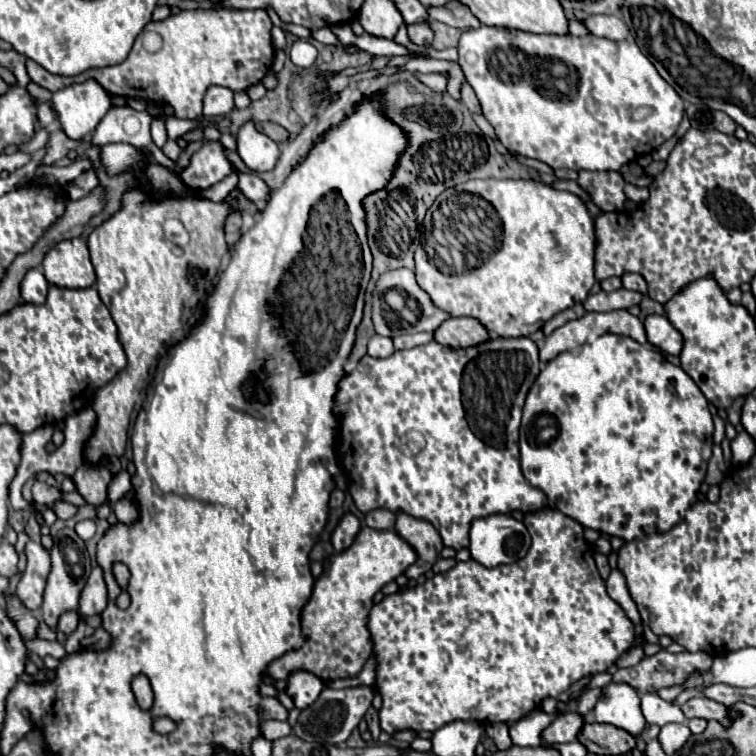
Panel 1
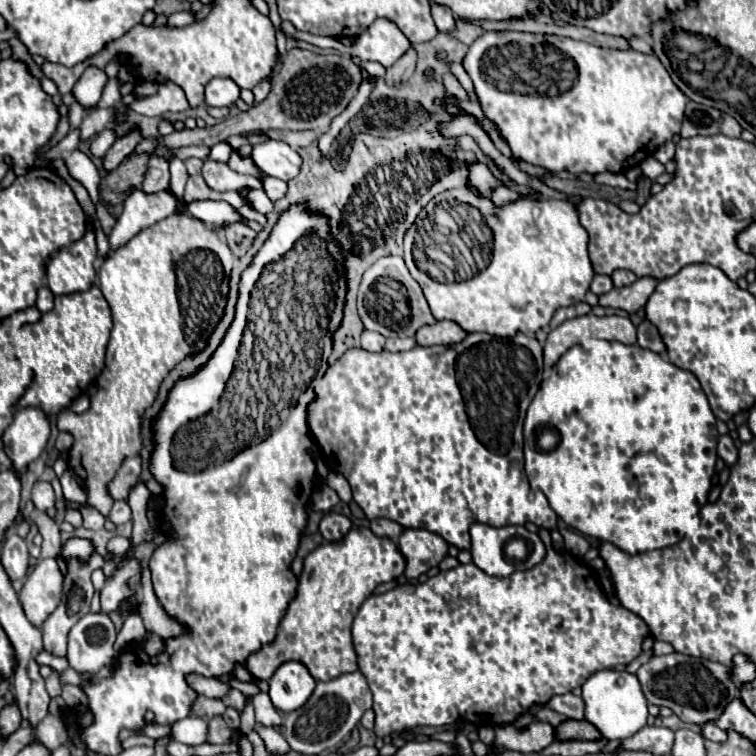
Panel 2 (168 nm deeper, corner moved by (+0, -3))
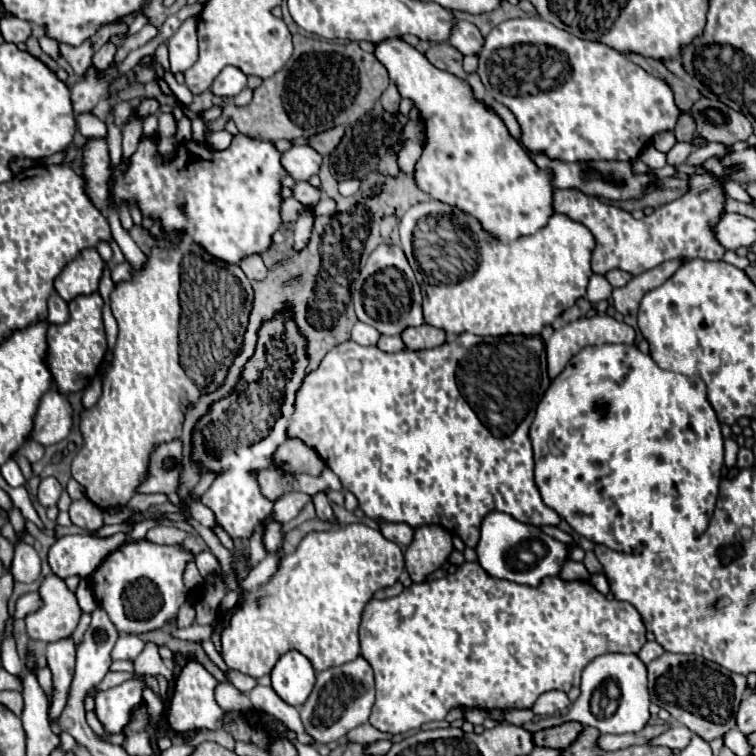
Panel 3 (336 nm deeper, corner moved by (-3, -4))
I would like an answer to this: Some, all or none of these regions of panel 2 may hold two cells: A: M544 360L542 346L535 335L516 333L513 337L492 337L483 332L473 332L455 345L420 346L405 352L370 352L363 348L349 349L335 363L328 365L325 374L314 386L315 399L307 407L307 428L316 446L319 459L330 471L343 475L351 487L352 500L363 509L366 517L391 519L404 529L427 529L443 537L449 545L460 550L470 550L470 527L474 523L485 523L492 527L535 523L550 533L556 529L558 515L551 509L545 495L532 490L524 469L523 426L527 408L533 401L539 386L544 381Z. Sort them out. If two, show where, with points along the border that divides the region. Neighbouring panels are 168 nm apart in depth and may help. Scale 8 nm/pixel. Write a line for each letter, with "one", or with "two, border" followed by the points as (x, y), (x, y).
A: one

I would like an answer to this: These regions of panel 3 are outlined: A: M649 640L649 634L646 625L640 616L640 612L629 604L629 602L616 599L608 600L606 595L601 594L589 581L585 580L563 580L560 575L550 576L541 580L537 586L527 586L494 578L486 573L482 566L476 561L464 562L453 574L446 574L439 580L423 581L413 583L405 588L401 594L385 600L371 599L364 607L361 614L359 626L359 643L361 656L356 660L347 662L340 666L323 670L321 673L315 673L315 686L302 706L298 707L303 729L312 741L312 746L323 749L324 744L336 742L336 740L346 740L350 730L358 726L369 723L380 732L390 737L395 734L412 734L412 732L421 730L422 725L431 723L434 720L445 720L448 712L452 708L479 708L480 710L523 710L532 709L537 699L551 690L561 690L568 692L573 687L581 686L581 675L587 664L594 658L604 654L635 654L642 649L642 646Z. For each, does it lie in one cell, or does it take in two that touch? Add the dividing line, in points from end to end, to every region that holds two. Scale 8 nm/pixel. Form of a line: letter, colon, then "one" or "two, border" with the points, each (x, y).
A: two, border (361, 656), (366, 660), (372, 671), (374, 683), (374, 701), (370, 708), (369, 722)

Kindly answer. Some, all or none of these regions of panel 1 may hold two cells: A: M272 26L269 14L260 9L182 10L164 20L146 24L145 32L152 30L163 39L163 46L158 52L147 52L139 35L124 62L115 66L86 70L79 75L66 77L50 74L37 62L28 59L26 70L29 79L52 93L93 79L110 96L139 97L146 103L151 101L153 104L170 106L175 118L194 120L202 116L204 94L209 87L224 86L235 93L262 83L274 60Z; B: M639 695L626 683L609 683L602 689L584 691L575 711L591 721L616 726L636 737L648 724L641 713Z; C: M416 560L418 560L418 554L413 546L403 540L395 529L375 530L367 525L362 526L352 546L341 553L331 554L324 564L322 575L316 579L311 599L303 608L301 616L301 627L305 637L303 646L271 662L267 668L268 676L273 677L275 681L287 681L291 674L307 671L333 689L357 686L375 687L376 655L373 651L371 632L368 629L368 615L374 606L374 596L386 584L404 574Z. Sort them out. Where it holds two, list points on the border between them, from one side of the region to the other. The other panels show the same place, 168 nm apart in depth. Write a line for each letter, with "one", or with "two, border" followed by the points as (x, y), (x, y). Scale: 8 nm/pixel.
A: one
B: two, border (602, 689), (602, 694), (594, 704), (590, 718)
C: two, border (373, 655), (366, 660), (363, 667), (355, 675), (331, 680), (326, 685)

